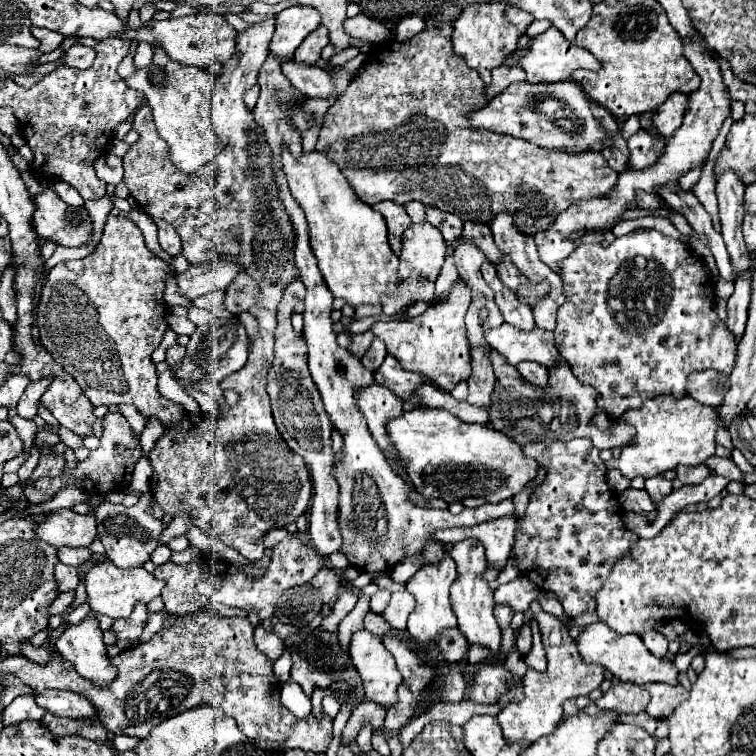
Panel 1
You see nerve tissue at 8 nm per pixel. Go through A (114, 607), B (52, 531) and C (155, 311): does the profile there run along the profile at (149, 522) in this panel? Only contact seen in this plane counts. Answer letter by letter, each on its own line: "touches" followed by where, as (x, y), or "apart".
A: touches (121, 567)
B: touches (96, 526)
C: touches (158, 419)

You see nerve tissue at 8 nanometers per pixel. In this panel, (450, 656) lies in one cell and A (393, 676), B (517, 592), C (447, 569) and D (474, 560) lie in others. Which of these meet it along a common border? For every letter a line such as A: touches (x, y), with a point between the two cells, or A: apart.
A: apart
B: apart
C: touches (444, 630)
D: touches (463, 634)

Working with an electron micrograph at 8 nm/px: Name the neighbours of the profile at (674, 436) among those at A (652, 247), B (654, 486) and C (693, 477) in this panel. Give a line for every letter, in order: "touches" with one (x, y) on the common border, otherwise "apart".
A: touches (650, 398)
B: touches (653, 475)
C: touches (689, 465)

